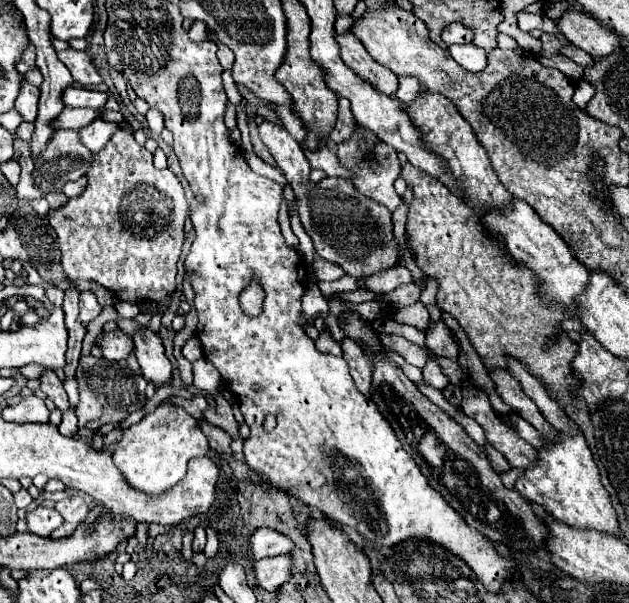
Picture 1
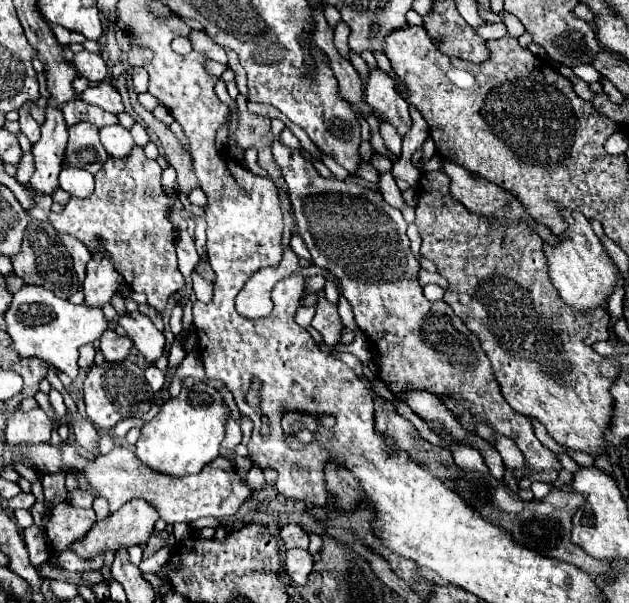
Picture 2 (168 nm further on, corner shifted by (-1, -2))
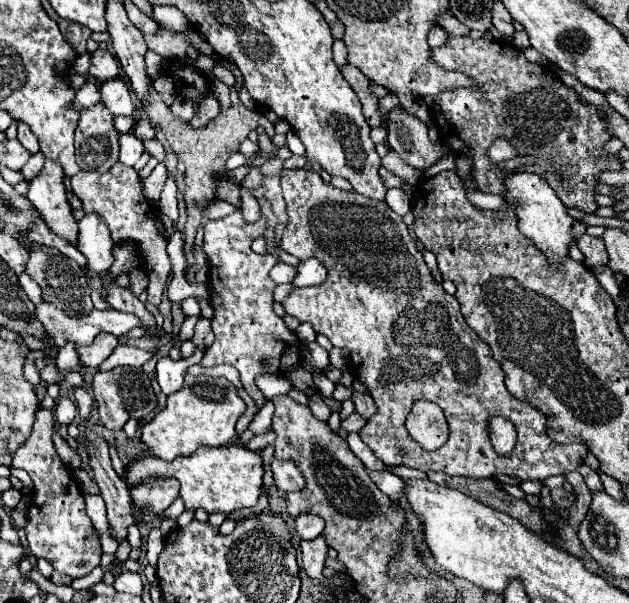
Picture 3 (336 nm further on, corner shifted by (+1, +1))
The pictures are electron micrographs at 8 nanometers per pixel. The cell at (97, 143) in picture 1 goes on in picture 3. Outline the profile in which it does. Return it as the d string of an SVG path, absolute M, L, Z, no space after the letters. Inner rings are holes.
M123 133L119 143L121 143L121 157L119 157L119 161L123 165L133 167L139 161L139 157L143 155L143 151L145 151L143 143L135 135L131 135L131 133Z

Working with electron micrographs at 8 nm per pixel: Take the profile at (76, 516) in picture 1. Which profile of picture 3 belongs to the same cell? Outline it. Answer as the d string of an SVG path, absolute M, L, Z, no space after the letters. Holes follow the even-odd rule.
M39 409L31 437L13 455L13 467L27 471L33 481L33 507L29 507L27 511L25 525L29 553L35 559L47 559L55 571L77 579L89 575L89 571L101 563L103 551L99 545L99 537L91 525L91 519L85 513L83 493L77 487L77 481L71 477L69 467L55 451L51 439L53 433L53 411Z

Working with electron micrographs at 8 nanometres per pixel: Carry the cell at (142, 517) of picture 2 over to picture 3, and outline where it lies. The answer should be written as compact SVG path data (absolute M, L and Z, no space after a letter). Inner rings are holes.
M157 477L157 481L145 481L145 485L137 485L131 491L135 507L139 509L137 521L141 525L141 511L157 511L163 513L177 499L177 481L169 477Z

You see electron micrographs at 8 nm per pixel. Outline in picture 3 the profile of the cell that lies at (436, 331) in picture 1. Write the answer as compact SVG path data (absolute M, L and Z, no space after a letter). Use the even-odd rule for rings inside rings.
M305 169L281 173L281 193L287 203L289 217L279 243L281 249L297 259L317 257L329 271L325 283L291 291L287 301L283 301L285 313L301 323L311 323L315 333L329 337L335 347L349 353L349 367L353 369L353 375L365 383L377 405L377 413L365 423L359 435L383 463L415 467L421 471L441 471L451 477L459 475L471 479L491 479L507 473L521 481L543 481L551 475L565 475L583 463L583 457L589 453L587 445L559 445L551 441L545 427L545 415L507 391L505 371L493 359L489 345L483 343L483 339L461 319L455 295L445 293L433 279L405 223L395 211L389 209L387 203L325 185L315 171L307 173ZM419 399L433 401L445 411L449 439L437 451L421 449L405 431L405 417L409 415L411 405ZM493 415L501 415L517 427L517 445L511 455L497 455L489 443L487 421Z

